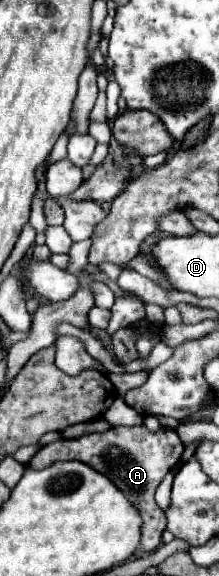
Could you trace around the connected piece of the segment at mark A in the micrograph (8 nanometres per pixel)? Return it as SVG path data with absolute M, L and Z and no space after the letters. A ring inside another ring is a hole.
M116 426L106 432L86 434L76 440L58 440L42 446L42 450L30 460L32 468L48 468L60 460L80 460L100 474L108 476L124 496L136 506L142 518L142 540L140 548L146 552L154 552L162 544L162 532L166 528L164 510L156 504L154 492L162 478L176 466L184 452L184 444L180 436L172 428L160 428L152 434L146 426Z

